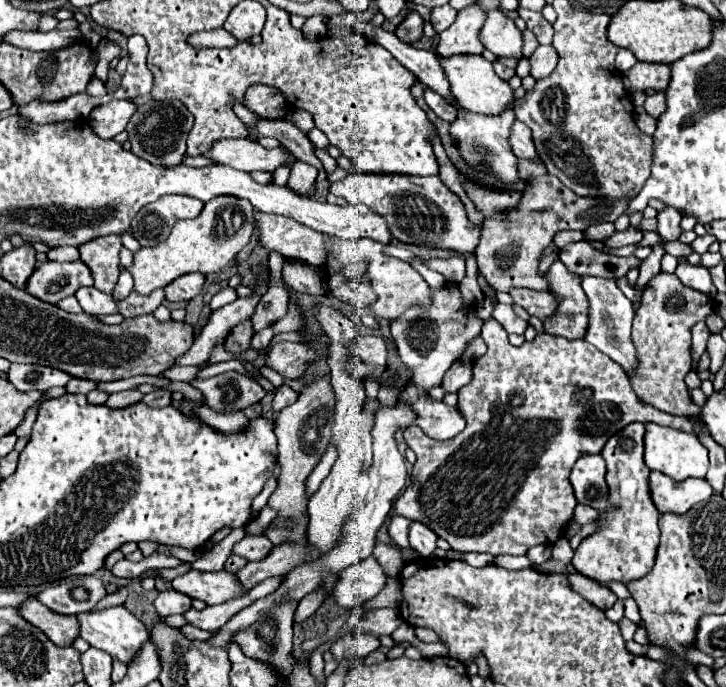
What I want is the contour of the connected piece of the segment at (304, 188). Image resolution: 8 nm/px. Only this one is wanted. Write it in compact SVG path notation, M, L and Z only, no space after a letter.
M296 162L290 170L290 178L288 178L288 188L294 190L296 194L302 196L312 196L314 192L314 184L316 184L316 174L318 170L306 162Z

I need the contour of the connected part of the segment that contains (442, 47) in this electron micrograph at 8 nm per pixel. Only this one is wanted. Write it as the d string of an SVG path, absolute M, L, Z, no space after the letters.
M476 4L460 10L456 22L438 34L436 54L440 58L450 58L456 54L482 54L484 46L478 38L478 32L484 24L484 18L484 10Z

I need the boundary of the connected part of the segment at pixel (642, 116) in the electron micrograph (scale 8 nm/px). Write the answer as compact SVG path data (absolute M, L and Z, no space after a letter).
M636 108L636 110L634 110L634 120L636 120L636 124L638 124L638 128L640 128L642 132L654 134L654 130L656 130L656 118L648 116L644 108Z

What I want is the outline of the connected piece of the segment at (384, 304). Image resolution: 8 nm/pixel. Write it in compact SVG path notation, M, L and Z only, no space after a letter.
M330 238L330 240L334 240L334 256L336 256L338 264L346 264L348 260L352 260L352 262L354 260L368 260L368 276L370 276L374 292L378 294L376 304L370 306L370 312L376 318L384 318L384 320L392 322L410 306L416 306L416 304L428 306L430 304L430 290L428 290L426 280L408 262L386 256L382 252L384 244L374 242L374 240L366 240L366 238L358 240L358 242L346 242L340 238Z

